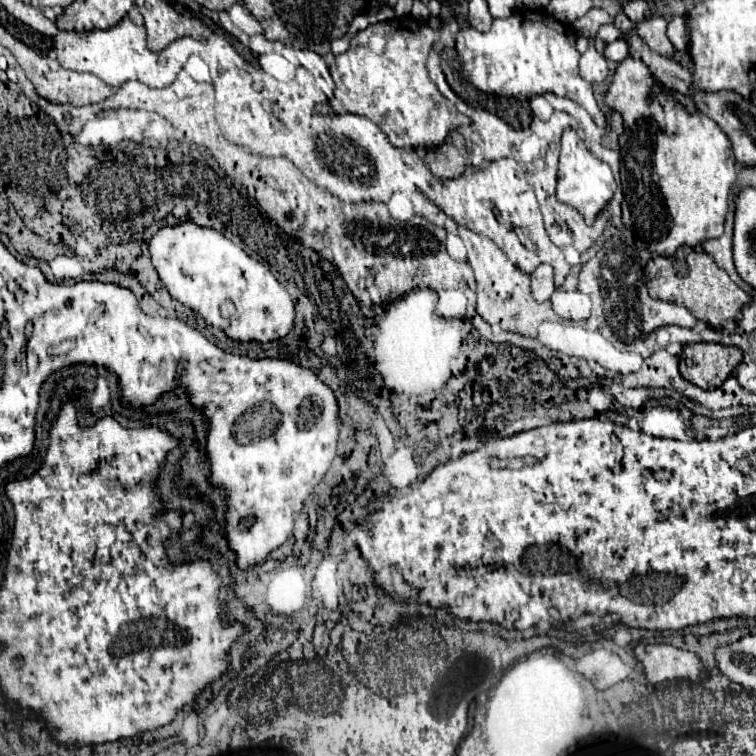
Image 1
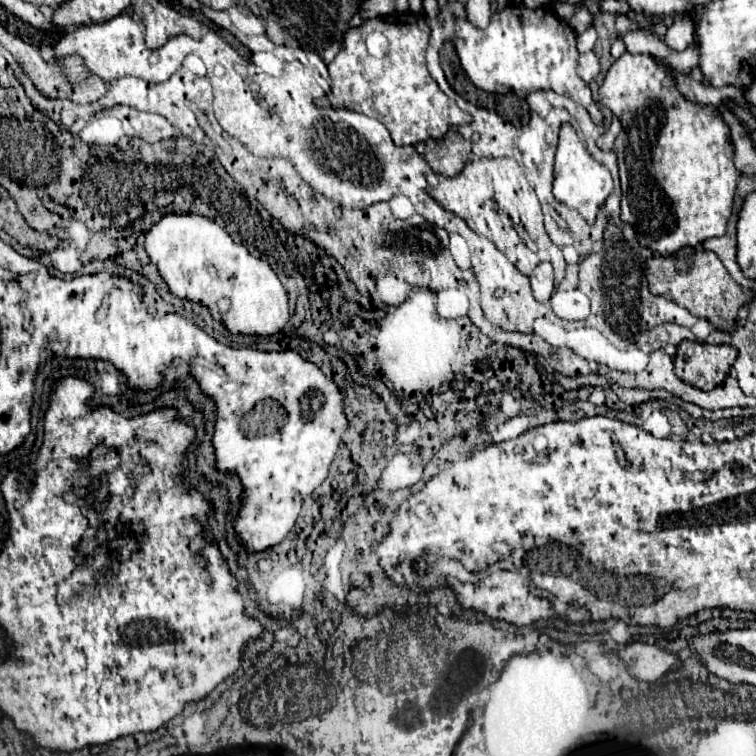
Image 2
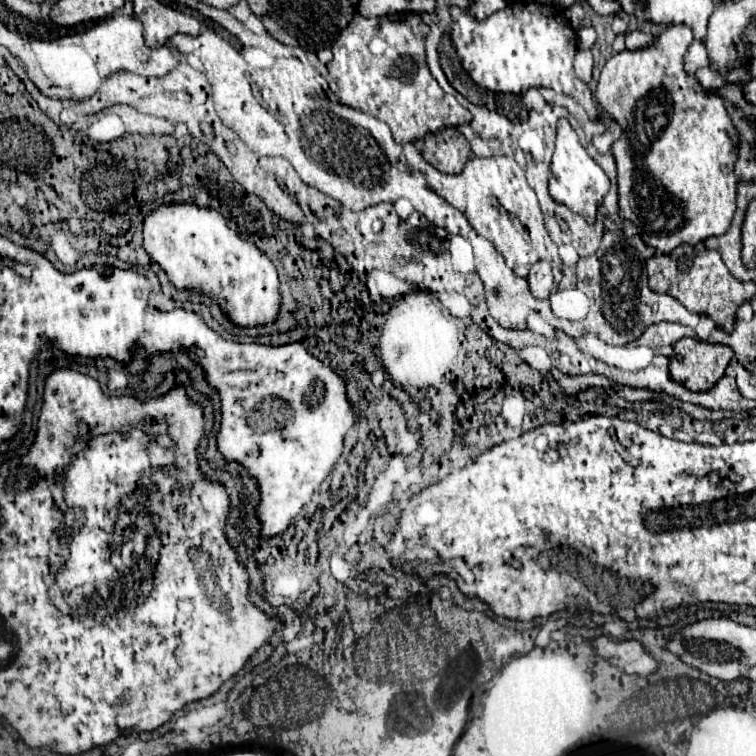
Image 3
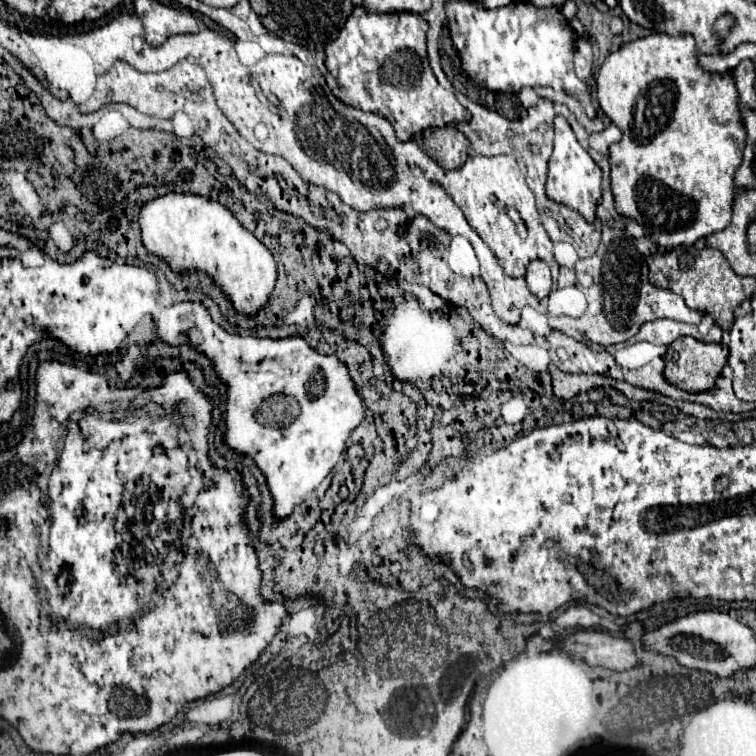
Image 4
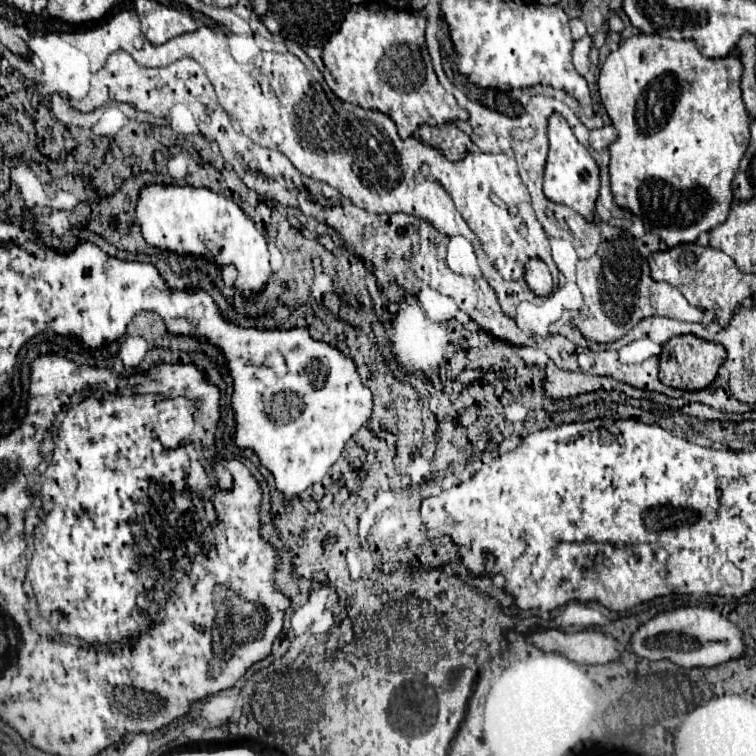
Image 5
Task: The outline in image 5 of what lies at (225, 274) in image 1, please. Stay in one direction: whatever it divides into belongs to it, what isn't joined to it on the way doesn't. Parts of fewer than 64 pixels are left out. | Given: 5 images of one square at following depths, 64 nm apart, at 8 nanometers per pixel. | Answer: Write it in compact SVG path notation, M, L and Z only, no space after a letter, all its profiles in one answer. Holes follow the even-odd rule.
M148 186L140 192L138 204L136 204L136 222L142 228L142 236L148 242L148 246L154 246L158 250L168 250L178 256L202 256L208 262L216 262L216 266L232 264L238 270L234 288L242 298L254 298L258 296L266 284L272 278L272 266L270 266L270 254L266 248L264 236L254 228L254 222L228 198L208 190L208 188L192 188L192 186ZM206 242L212 242L218 252L208 250Z

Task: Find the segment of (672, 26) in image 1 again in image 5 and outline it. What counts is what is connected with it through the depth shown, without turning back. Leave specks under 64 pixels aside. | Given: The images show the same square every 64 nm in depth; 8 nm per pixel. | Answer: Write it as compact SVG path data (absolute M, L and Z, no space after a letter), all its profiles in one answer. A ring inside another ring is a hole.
M638 34L628 38L626 42L622 42L614 52L610 52L610 56L606 58L606 62L602 64L600 76L598 76L598 88L600 88L600 96L602 96L602 104L612 120L612 126L618 130L618 140L612 142L608 146L610 152L610 188L614 194L614 202L618 208L628 210L630 214L638 216L648 232L658 232L658 236L662 238L662 242L668 248L674 248L678 244L688 244L694 242L702 232L710 232L712 228L724 224L724 220L728 218L730 206L732 206L732 178L738 172L740 160L748 148L748 140L750 140L750 116L744 108L742 102L742 92L740 92L740 76L742 76L742 64L740 58L704 58L694 40L672 40L672 38L662 38L656 34Z

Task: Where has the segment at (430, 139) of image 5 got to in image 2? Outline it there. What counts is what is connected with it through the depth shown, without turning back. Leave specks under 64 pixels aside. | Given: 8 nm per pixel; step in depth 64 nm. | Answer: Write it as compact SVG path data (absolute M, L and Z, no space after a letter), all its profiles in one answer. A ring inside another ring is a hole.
M450 128L444 138L426 142L424 158L434 172L442 176L456 176L462 172L468 154L470 154L470 144L454 128Z

